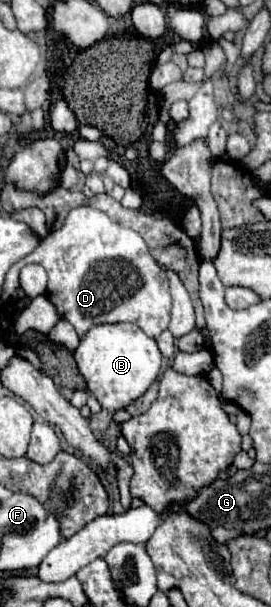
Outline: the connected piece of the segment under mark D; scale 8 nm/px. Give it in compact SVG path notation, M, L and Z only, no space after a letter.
M80 206L70 210L62 228L50 232L32 254L20 260L20 264L30 264L30 262L42 264L46 268L48 272L46 296L56 306L60 318L68 320L76 328L80 338L88 332L90 326L106 324L106 322L138 324L150 338L158 338L160 332L168 328L172 298L168 290L166 272L152 258L148 244L142 240L138 232L124 228L120 224L114 224L110 216L106 216L104 212L98 212L92 206Z

